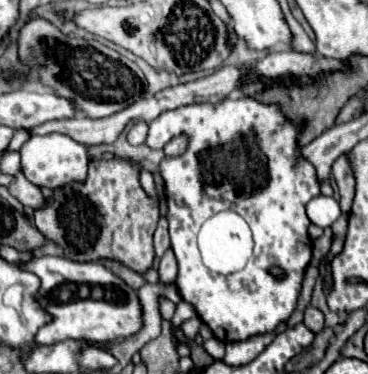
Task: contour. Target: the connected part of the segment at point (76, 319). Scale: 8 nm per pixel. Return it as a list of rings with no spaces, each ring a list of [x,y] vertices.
[[[42,256],[20,266],[24,266],[24,270],[32,270],[42,280],[36,300],[42,302],[42,306],[54,316],[48,326],[38,330],[36,342],[52,344],[62,342],[64,338],[124,342],[142,330],[144,320],[138,292],[100,262],[76,262],[58,256]]]

